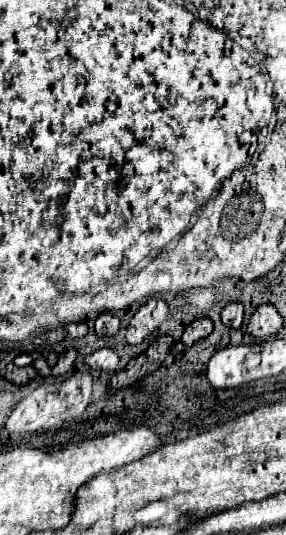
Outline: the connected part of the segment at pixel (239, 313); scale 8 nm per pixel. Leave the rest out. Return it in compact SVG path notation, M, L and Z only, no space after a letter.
M237 302L227 304L227 306L223 308L223 312L221 312L221 320L223 320L223 324L229 326L229 328L239 328L241 322L243 322L243 306L237 304Z

